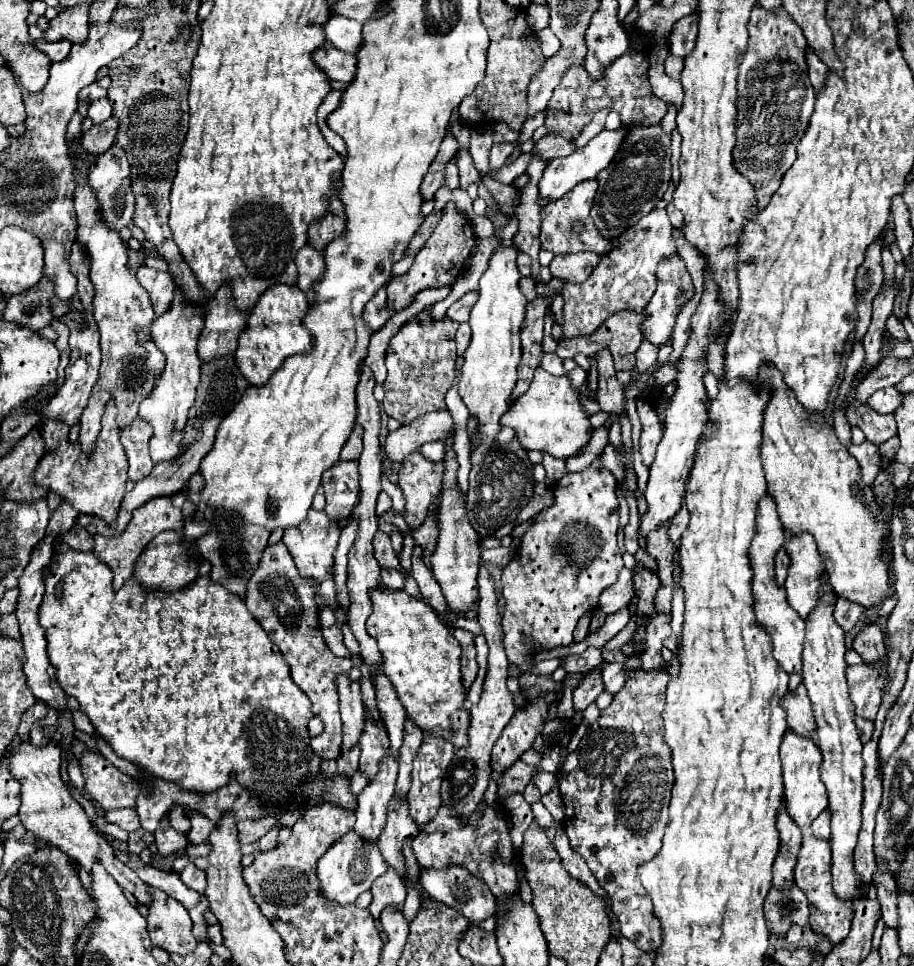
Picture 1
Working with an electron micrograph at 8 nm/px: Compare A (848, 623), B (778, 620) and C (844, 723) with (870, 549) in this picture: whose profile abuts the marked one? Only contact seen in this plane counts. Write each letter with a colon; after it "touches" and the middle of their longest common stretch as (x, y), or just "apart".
A: touches (852, 602)
B: touches (777, 512)
C: touches (831, 589)

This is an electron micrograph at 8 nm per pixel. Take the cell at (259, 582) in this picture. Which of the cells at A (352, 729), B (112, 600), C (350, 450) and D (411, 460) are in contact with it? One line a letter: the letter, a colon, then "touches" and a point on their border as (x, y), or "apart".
A: touches (339, 707)
B: touches (282, 655)
C: apart
D: apart

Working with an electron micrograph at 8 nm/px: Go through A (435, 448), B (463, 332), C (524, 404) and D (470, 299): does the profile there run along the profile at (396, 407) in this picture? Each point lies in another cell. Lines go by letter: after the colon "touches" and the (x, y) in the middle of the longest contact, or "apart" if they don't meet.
A: apart
B: touches (455, 340)
C: apart
D: touches (451, 319)

